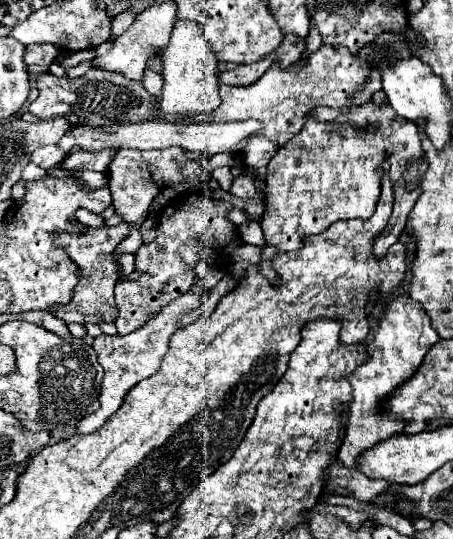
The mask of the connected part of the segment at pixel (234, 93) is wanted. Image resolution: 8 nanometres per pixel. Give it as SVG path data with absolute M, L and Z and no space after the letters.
M383 32L371 44L365 44L357 54L351 54L343 46L321 46L309 54L307 60L293 64L291 68L279 68L273 64L255 84L235 88L221 86L221 106L211 116L187 116L185 124L227 124L243 120L259 120L263 124L261 136L273 144L285 144L301 128L301 116L307 116L317 106L341 108L359 106L367 102L375 92L381 90L379 76L397 64L399 60L411 58L409 44L401 32Z

